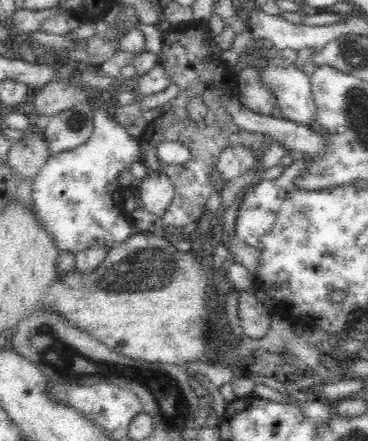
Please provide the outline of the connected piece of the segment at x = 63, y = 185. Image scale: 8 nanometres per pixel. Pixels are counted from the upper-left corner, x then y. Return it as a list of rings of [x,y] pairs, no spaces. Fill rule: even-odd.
[[[97,96],[90,97],[92,115],[94,117],[94,131],[87,139],[74,150],[63,151],[59,154],[51,154],[45,167],[34,177],[32,185],[32,197],[34,209],[45,232],[51,236],[51,240],[57,246],[57,252],[83,253],[83,250],[103,246],[107,254],[109,250],[122,244],[131,236],[133,223],[126,209],[122,205],[124,190],[119,185],[118,177],[122,171],[128,169],[133,163],[140,161],[140,142],[127,134],[121,124],[115,123],[113,117],[100,109],[101,100]]]

